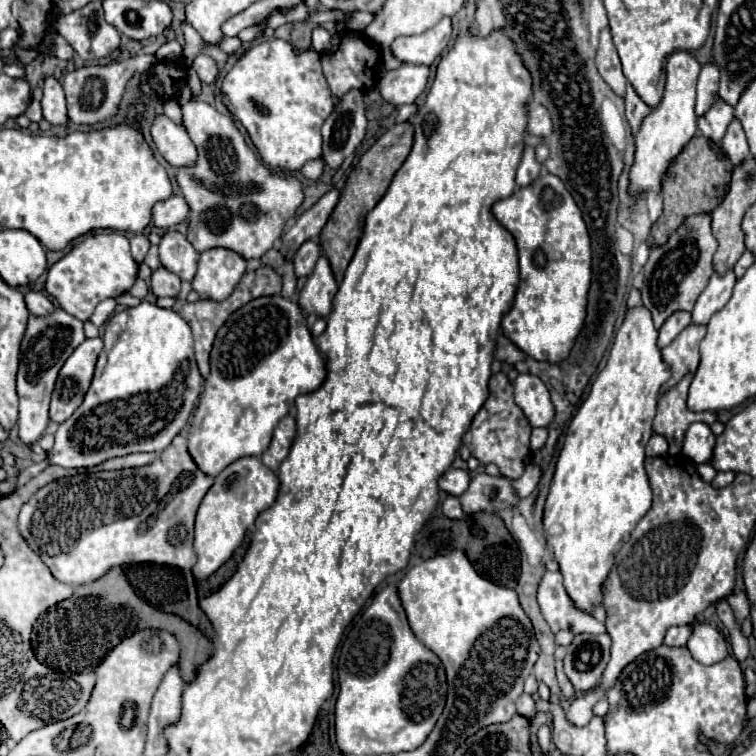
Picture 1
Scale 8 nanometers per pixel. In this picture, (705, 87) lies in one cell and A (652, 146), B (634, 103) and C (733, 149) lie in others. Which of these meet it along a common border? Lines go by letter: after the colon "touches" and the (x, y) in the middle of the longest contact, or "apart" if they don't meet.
A: touches (695, 93)
B: apart
C: apart

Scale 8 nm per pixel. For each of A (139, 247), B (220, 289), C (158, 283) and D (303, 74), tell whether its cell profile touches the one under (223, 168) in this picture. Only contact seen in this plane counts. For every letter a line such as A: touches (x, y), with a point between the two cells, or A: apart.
A: apart
B: touches (228, 249)
C: apart
D: touches (269, 166)

